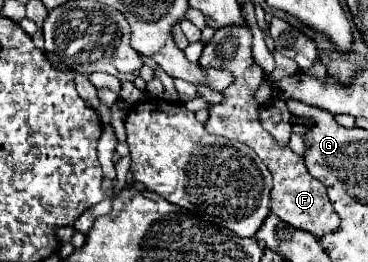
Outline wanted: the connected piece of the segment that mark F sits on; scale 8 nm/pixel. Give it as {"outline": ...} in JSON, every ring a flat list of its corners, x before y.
{"outline":[[229,25,227,29,215,31,213,39,205,45,203,55,199,63,203,67,215,67,215,69,225,69,235,75,235,83,229,85,223,95,223,103,211,105,209,109,209,121,205,123,205,129,213,135,221,135,227,139,241,141,249,145,261,161,267,165,267,169,273,175,273,191,271,191,271,211,279,215,285,223,309,231,315,237,323,237,325,233,331,233,339,227,339,215,335,213,325,187,313,179,305,167,305,161,301,155,295,155,289,147,277,145,277,141,261,127,259,123,259,105,255,103,255,91,265,79,263,69,253,61,251,55,251,45,253,45,253,33,251,27,247,25]]}

